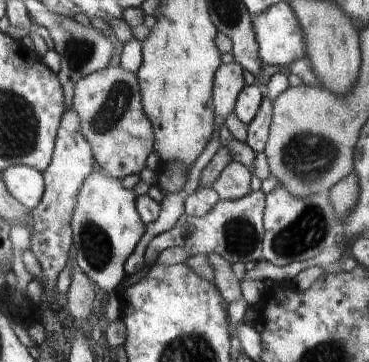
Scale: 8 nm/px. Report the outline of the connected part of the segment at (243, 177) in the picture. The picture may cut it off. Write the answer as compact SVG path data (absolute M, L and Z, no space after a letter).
M236 161L229 162L219 177L213 182L212 188L221 200L236 200L251 193L251 174L245 165Z

